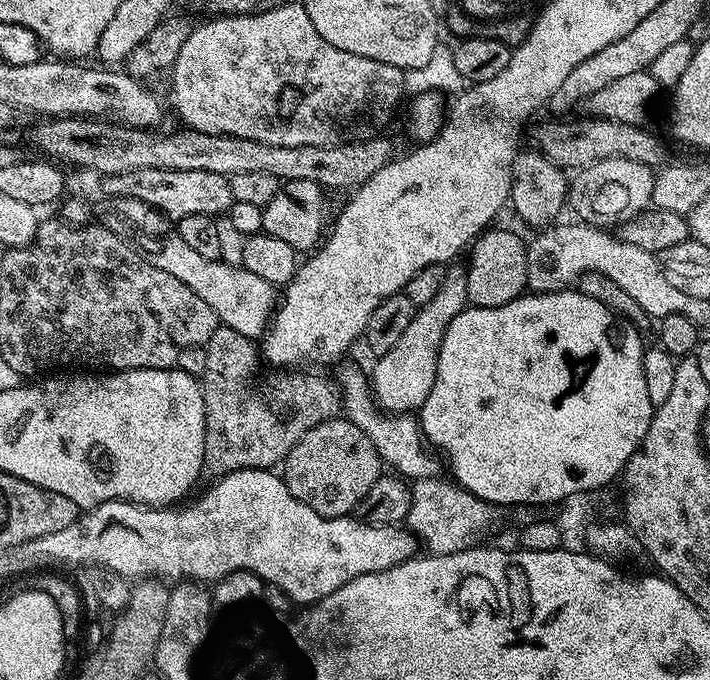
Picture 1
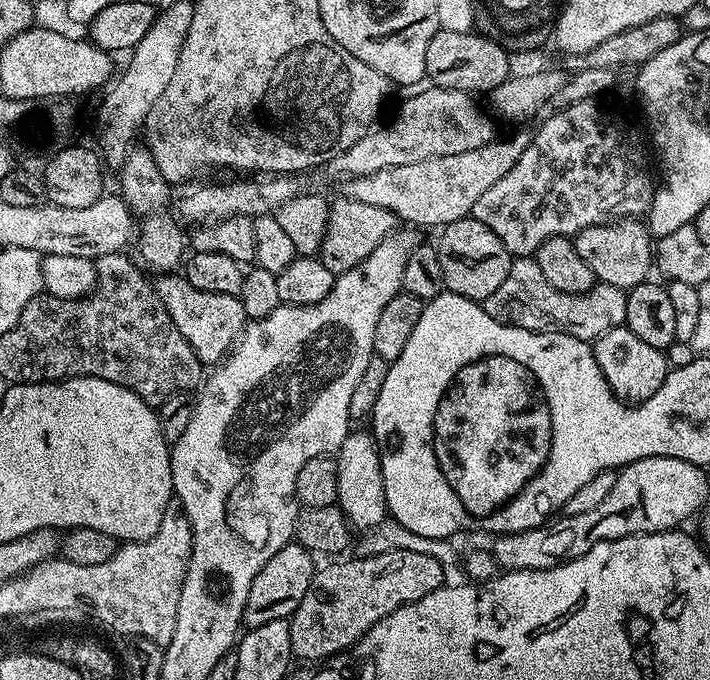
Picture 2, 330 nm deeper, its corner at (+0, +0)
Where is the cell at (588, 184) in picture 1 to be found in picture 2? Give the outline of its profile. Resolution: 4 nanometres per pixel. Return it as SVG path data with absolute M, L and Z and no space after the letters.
M616 218L583 228L576 233L574 243L578 258L586 262L589 272L601 284L627 290L649 279L648 267L651 269L654 264L654 244L647 227L639 219Z

